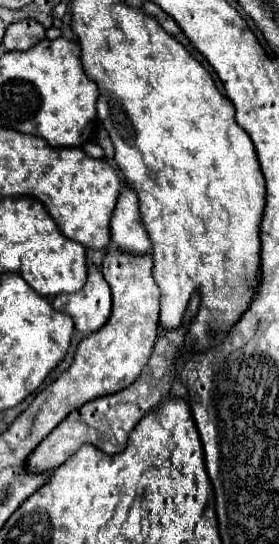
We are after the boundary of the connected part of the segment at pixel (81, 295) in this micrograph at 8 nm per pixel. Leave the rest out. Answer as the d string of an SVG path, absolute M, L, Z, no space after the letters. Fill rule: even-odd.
M89 263L85 287L77 293L57 295L51 299L51 305L55 311L69 315L79 333L89 335L107 323L111 313L111 291L101 271Z

